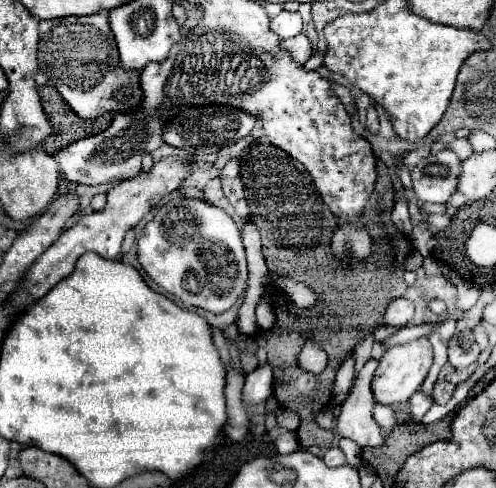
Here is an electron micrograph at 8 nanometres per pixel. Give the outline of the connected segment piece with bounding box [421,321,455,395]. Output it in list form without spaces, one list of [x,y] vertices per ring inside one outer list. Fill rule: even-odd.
[[[443,321],[439,325],[433,325],[433,329],[431,329],[429,341],[435,347],[435,359],[433,359],[433,365],[429,369],[429,375],[427,375],[427,379],[425,379],[425,383],[421,387],[427,395],[431,395],[433,383],[437,381],[437,375],[439,375],[439,369],[447,361],[447,343],[453,337],[453,333],[455,333],[455,323],[453,321]]]

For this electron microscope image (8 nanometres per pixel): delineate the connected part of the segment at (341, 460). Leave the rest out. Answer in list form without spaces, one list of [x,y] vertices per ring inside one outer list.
[[[329,447],[325,453],[325,463],[329,467],[341,467],[341,465],[347,465],[347,459],[339,447]]]

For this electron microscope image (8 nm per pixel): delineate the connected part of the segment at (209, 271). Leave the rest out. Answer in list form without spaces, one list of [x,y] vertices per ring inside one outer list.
[[[179,193],[173,195],[167,203],[163,203],[157,209],[155,217],[145,225],[137,245],[139,245],[137,249],[139,263],[149,273],[149,277],[159,287],[179,297],[187,307],[205,309],[211,313],[223,313],[237,303],[247,285],[247,257],[237,223],[227,215],[225,209],[205,199],[187,199]]]

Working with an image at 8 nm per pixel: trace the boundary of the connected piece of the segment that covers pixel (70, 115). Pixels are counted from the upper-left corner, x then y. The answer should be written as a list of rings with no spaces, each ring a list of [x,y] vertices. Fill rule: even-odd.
[[[73,111],[49,113],[49,121],[53,125],[53,135],[49,135],[49,139],[45,139],[45,151],[49,151],[49,155],[55,155],[57,151],[65,149],[67,145],[71,145],[87,135],[103,131],[103,125],[99,121],[81,119]],[[91,123],[95,123],[95,127],[91,127]]]

